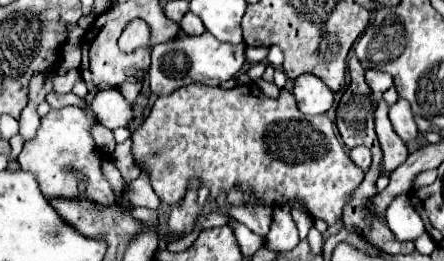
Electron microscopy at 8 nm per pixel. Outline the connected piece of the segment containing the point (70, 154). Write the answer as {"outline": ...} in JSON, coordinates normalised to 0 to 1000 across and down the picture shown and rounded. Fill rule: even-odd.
{"outline":[[[146,406],[133,421],[115,421],[106,444],[92,452],[92,483],[79,513],[74,536],[65,536],[61,552],[52,552],[52,575],[43,590],[43,628],[52,651],[65,651],[70,667],[83,674],[88,690],[88,720],[97,720],[101,751],[151,751],[164,759],[173,751],[173,720],[187,697],[191,705],[191,751],[209,774],[223,782],[255,782],[255,736],[245,697],[236,690],[236,674],[227,667],[227,613],[241,605],[232,598],[232,582],[214,559],[205,513],[200,513],[200,483],[214,460],[191,437],[182,414],[173,406]],[[146,636],[164,636],[169,659],[151,659]],[[178,667],[191,674],[191,690],[182,690]]]}

